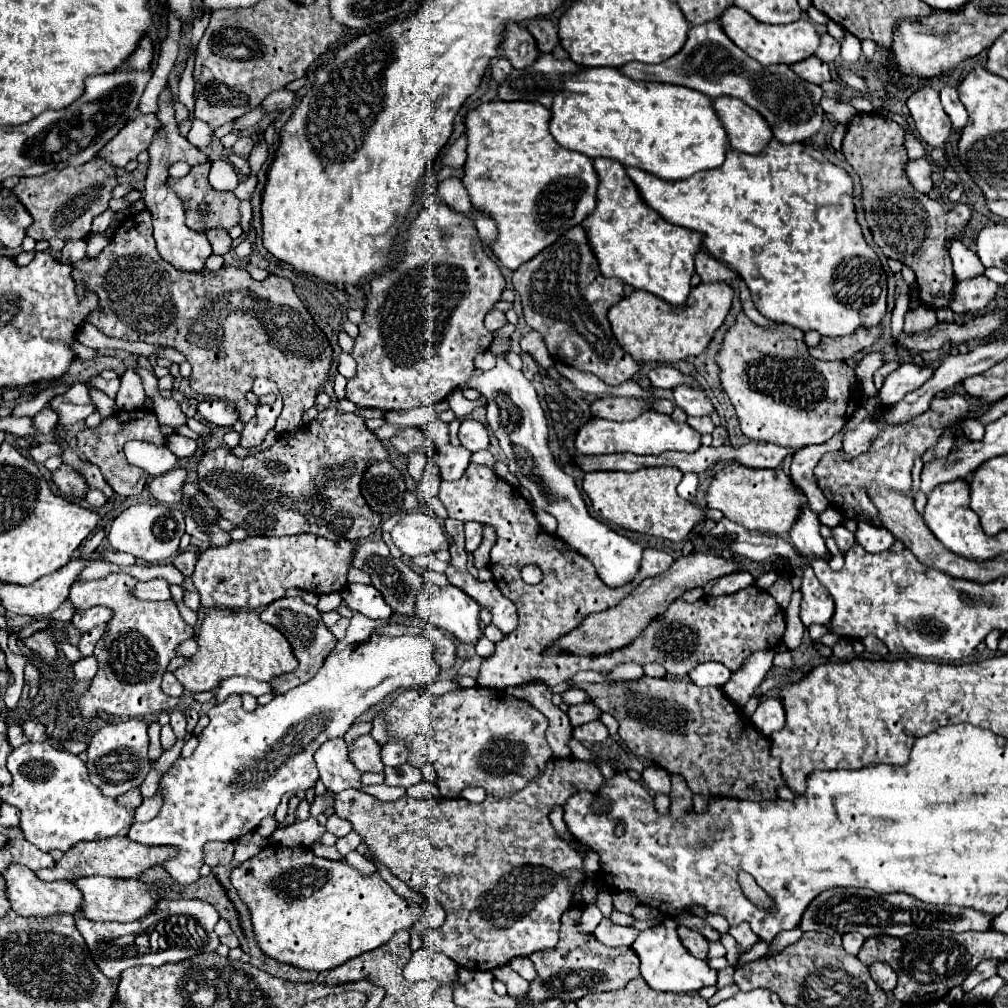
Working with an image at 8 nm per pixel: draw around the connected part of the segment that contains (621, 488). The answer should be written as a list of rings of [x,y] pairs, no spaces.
[[[642,467],[638,471],[596,471],[586,473],[582,481],[584,493],[592,501],[592,509],[600,519],[614,523],[628,531],[648,533],[670,541],[684,541],[700,519],[708,519],[710,513],[692,501],[682,499],[676,493],[682,481],[682,471],[676,467]]]

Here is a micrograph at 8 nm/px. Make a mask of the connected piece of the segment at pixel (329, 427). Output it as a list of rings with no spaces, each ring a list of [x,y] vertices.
[[[326,407],[308,425],[278,435],[276,443],[270,449],[260,451],[256,455],[240,459],[228,447],[206,451],[198,459],[196,471],[198,487],[210,497],[218,513],[248,531],[248,535],[252,537],[314,533],[330,541],[358,541],[372,535],[380,525],[380,515],[370,511],[370,507],[360,495],[360,479],[370,461],[388,461],[388,451],[382,447],[382,441],[376,439],[376,435],[364,427],[362,417],[354,413],[344,413],[336,407]]]

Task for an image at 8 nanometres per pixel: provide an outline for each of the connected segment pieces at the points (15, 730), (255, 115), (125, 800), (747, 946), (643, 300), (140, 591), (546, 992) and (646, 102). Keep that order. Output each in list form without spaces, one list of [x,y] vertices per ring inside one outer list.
[[[10,725],[10,727],[8,727],[8,741],[10,741],[10,745],[16,749],[16,747],[28,743],[30,739],[24,735],[24,731],[22,731],[20,725]]]
[[[260,107],[253,109],[246,115],[234,121],[233,131],[242,132],[247,128],[256,125],[265,115],[266,115],[266,112],[264,111],[264,109]]]
[[[132,787],[130,791],[126,791],[124,795],[118,797],[118,801],[122,805],[128,805],[128,807],[138,807],[142,803],[142,795],[140,795],[140,789],[138,787]]]
[[[742,923],[742,927],[730,929],[730,935],[736,939],[736,943],[742,947],[742,951],[750,951],[752,945],[758,941],[758,937],[746,927],[746,923]]]
[[[724,281],[700,283],[690,291],[684,305],[674,307],[652,293],[634,291],[608,311],[608,321],[618,343],[622,343],[634,359],[640,359],[642,363],[676,363],[700,355],[708,347],[714,331],[728,315],[732,295],[732,287]]]
[[[152,579],[146,583],[138,583],[130,593],[142,601],[166,601],[166,599],[170,599],[170,589],[168,589],[168,583],[164,579]]]
[[[570,907],[562,915],[562,927],[560,927],[560,941],[554,949],[536,951],[530,955],[530,961],[534,963],[538,971],[538,979],[530,985],[528,1001],[542,1003],[542,999],[550,999],[558,995],[562,1001],[578,1001],[582,995],[590,991],[616,991],[626,987],[626,983],[640,975],[638,971],[638,957],[634,957],[634,951],[630,947],[618,947],[608,949],[602,947],[592,935],[580,935],[578,933],[578,917],[582,907]]]
[[[612,67],[580,69],[578,73],[562,77],[562,91],[554,97],[550,119],[550,135],[554,141],[570,151],[578,151],[590,159],[608,157],[626,167],[638,167],[660,179],[688,179],[690,175],[714,169],[724,163],[726,155],[726,131],[712,109],[710,97],[688,89],[670,87],[662,83],[632,81]]]

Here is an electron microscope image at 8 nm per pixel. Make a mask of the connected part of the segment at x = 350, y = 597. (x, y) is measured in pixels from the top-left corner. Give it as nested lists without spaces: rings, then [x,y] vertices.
[[[346,585],[340,591],[344,603],[356,611],[362,613],[370,619],[386,619],[392,615],[392,609],[388,607],[388,603],[382,599],[382,595],[372,587],[372,585]]]

